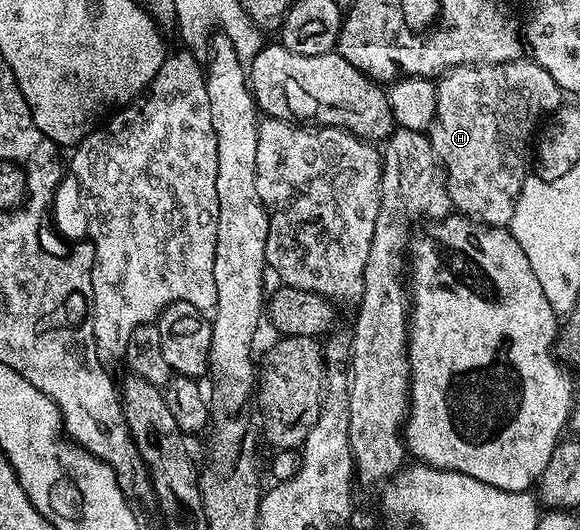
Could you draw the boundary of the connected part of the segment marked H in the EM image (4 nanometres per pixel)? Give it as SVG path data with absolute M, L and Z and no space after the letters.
M530 58L500 64L463 64L438 77L435 88L436 110L429 137L446 173L448 198L452 209L481 224L489 224L492 228L510 225L515 203L521 194L521 186L529 175L527 151L530 148L532 151L533 137L541 121L560 107L561 89L557 82L553 82L549 70L545 70Z

